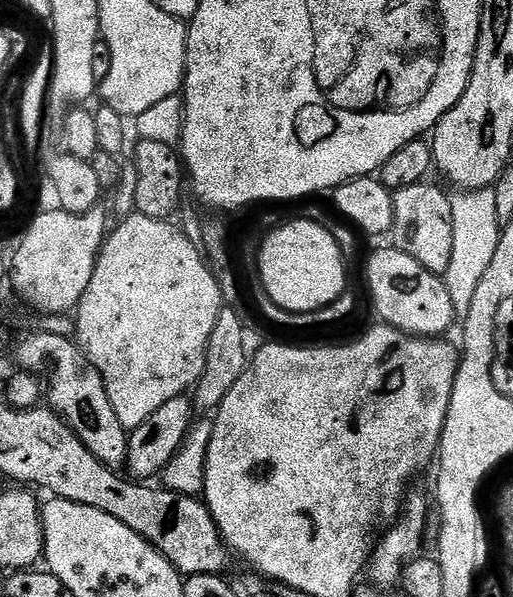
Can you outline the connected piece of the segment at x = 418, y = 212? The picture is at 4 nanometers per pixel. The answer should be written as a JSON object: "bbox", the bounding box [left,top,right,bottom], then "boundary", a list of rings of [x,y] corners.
{"bbox":[392,181,453,276],"boundary":[[[428,181],[411,184],[393,194],[392,245],[403,251],[411,260],[419,260],[423,268],[432,274],[443,276],[447,264],[451,264],[451,244],[453,243],[453,221],[451,220],[451,198],[437,186],[429,186]]]}

